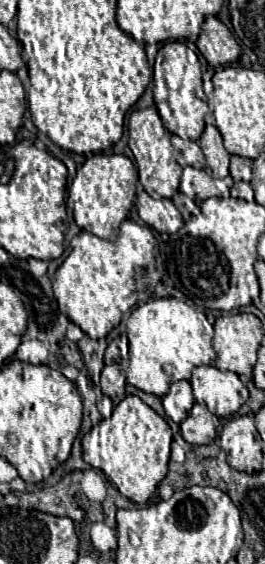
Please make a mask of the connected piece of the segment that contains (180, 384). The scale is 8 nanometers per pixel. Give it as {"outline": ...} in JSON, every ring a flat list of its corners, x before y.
{"outline":[[174,381,170,391,162,397,164,411,174,423,182,423,194,405,194,395,188,381]]}

